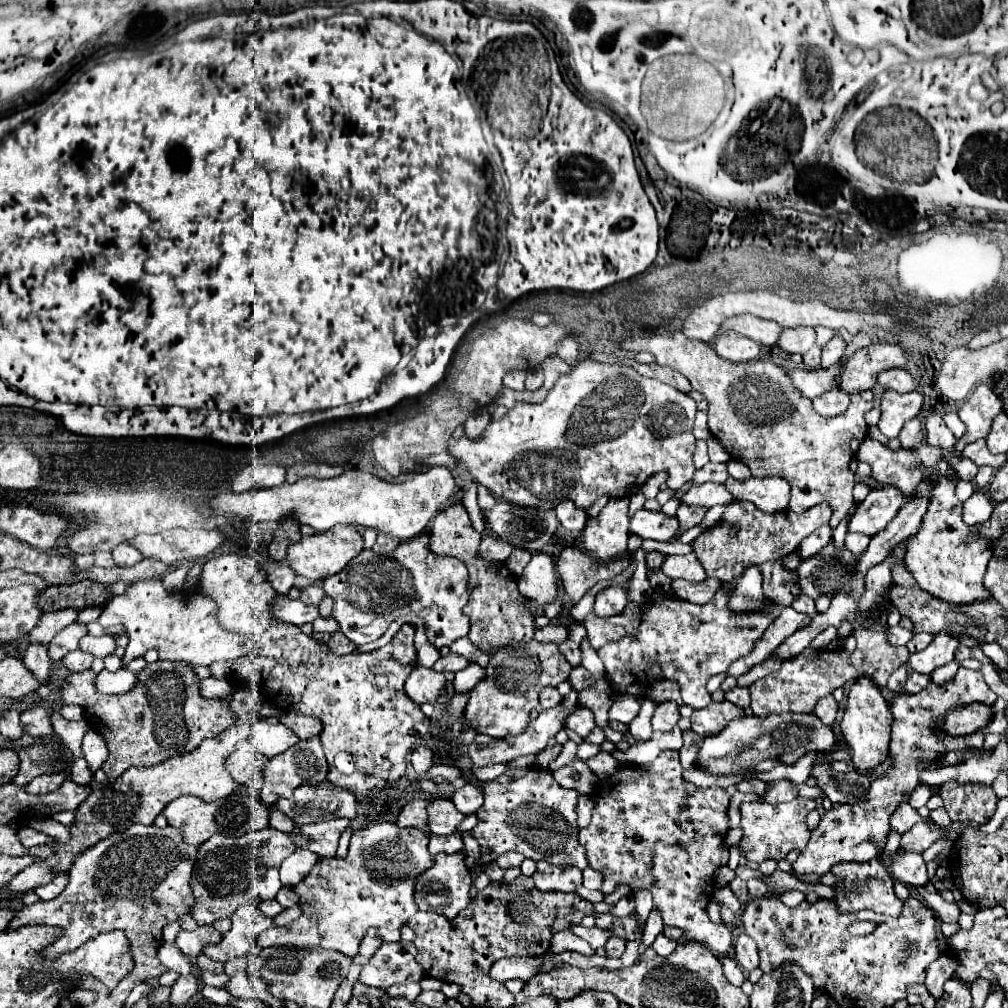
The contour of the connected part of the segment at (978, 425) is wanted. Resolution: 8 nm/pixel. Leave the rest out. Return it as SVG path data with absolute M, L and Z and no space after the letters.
M979 385L957 411L961 415L961 421L967 425L967 431L961 439L957 439L953 453L959 457L967 443L987 437L991 429L991 421L995 415L1001 413L1001 409L1003 409L1003 403L999 401L999 397L991 393L987 385Z

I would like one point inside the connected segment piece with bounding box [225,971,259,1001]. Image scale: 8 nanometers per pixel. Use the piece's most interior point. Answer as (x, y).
(238, 985)

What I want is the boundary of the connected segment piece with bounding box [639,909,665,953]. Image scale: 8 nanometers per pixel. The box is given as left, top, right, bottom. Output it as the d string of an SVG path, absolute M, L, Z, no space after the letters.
M655 909L651 911L651 915L649 915L649 919L647 919L647 923L645 923L645 931L643 931L643 945L639 947L639 953L643 953L645 951L645 947L649 947L653 941L655 941L655 937L663 931L663 919L659 917L659 913L655 913Z

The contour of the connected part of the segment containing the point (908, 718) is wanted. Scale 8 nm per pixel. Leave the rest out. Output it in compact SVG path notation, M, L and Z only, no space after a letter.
M959 667L957 675L945 683L935 685L929 683L921 693L917 695L899 695L891 703L893 713L893 731L891 731L891 759L895 765L881 777L871 783L871 789L867 793L867 799L855 805L841 805L837 809L827 811L819 825L811 831L807 847L801 851L799 859L793 863L793 869L797 873L819 873L825 875L833 865L841 861L869 861L877 857L877 851L885 847L885 839L889 833L889 815L897 809L901 801L907 801L911 791L921 783L919 771L925 769L917 761L919 759L933 759L939 753L947 753L945 747L937 741L937 737L931 733L931 727L939 723L939 719L945 715L945 711L965 705L965 703L985 703L993 705L997 701L997 695L987 687L983 681L981 671Z

